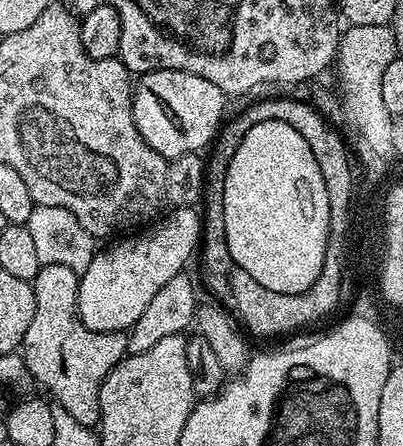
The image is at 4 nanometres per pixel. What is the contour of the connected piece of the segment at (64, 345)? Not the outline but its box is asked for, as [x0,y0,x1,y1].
[22,264,128,429]

